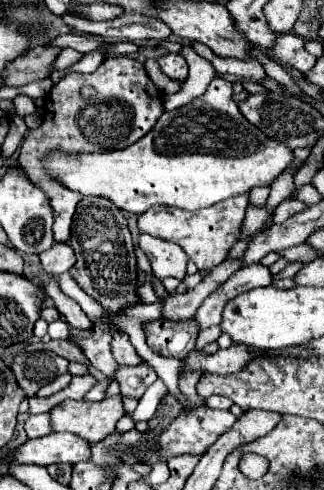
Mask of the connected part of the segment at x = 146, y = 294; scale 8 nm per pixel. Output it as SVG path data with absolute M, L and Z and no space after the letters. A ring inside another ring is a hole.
M152 283L140 285L140 287L138 287L138 295L140 295L140 301L142 301L142 303L152 303L152 301L162 299L162 297L154 291L154 285L152 285Z

